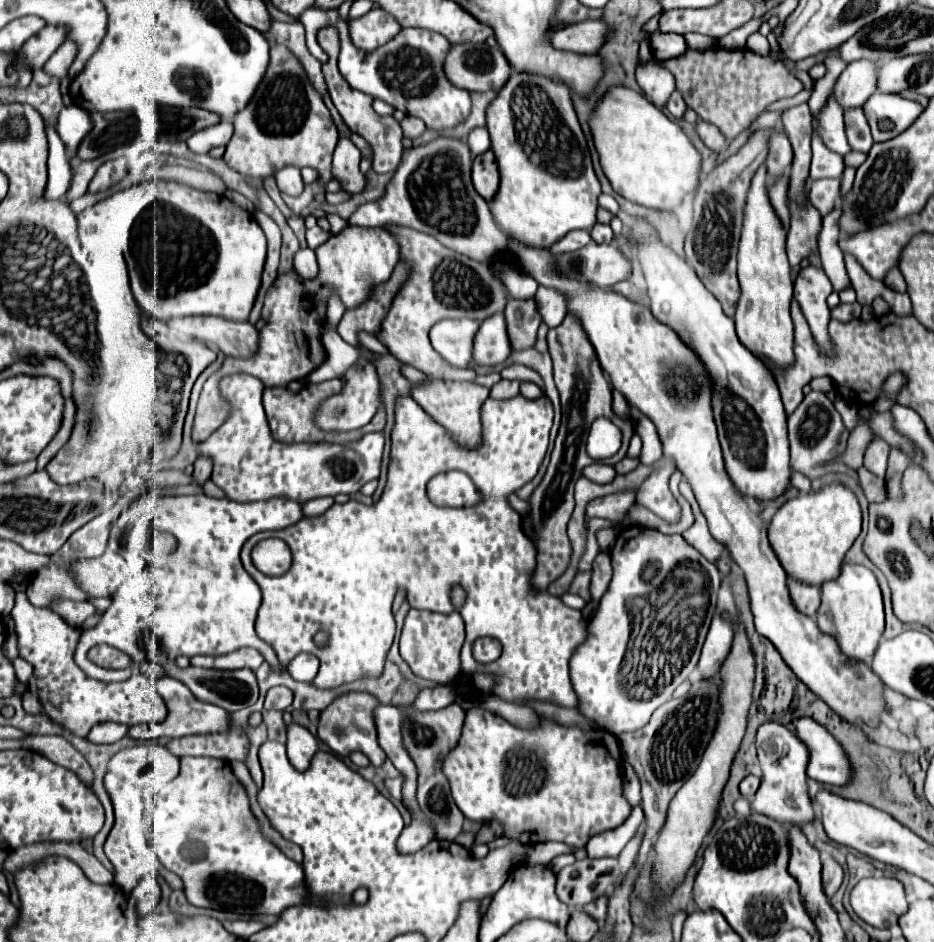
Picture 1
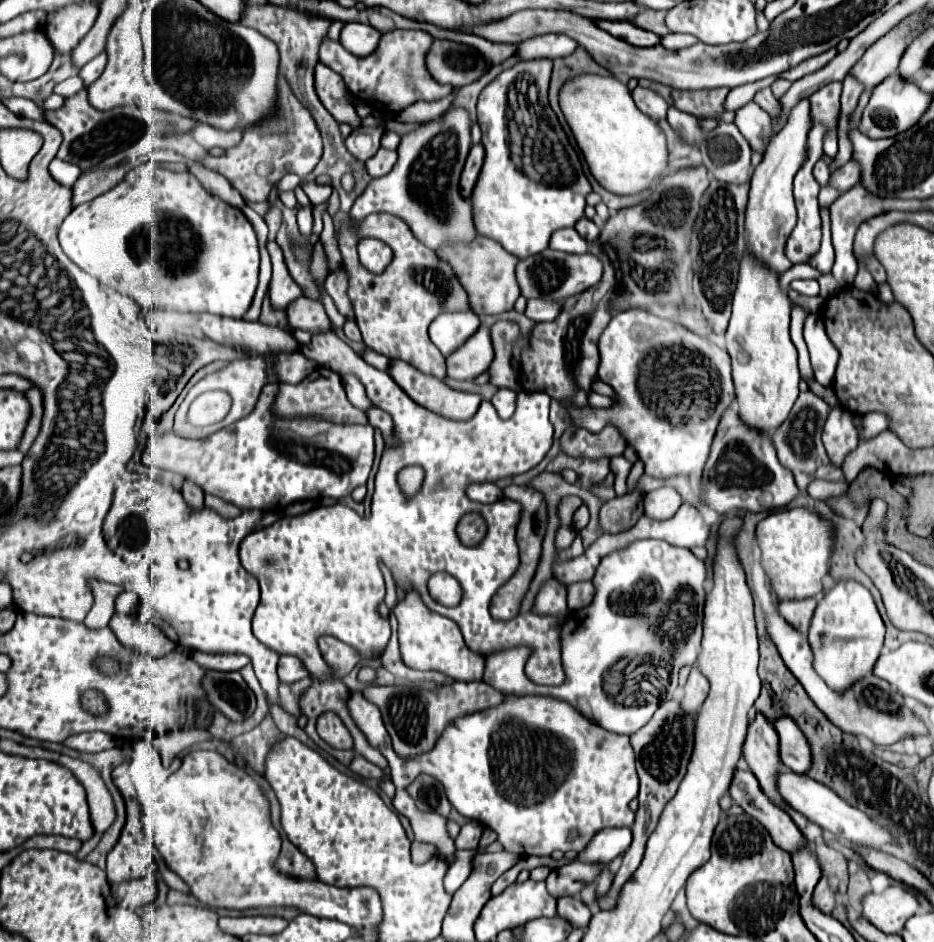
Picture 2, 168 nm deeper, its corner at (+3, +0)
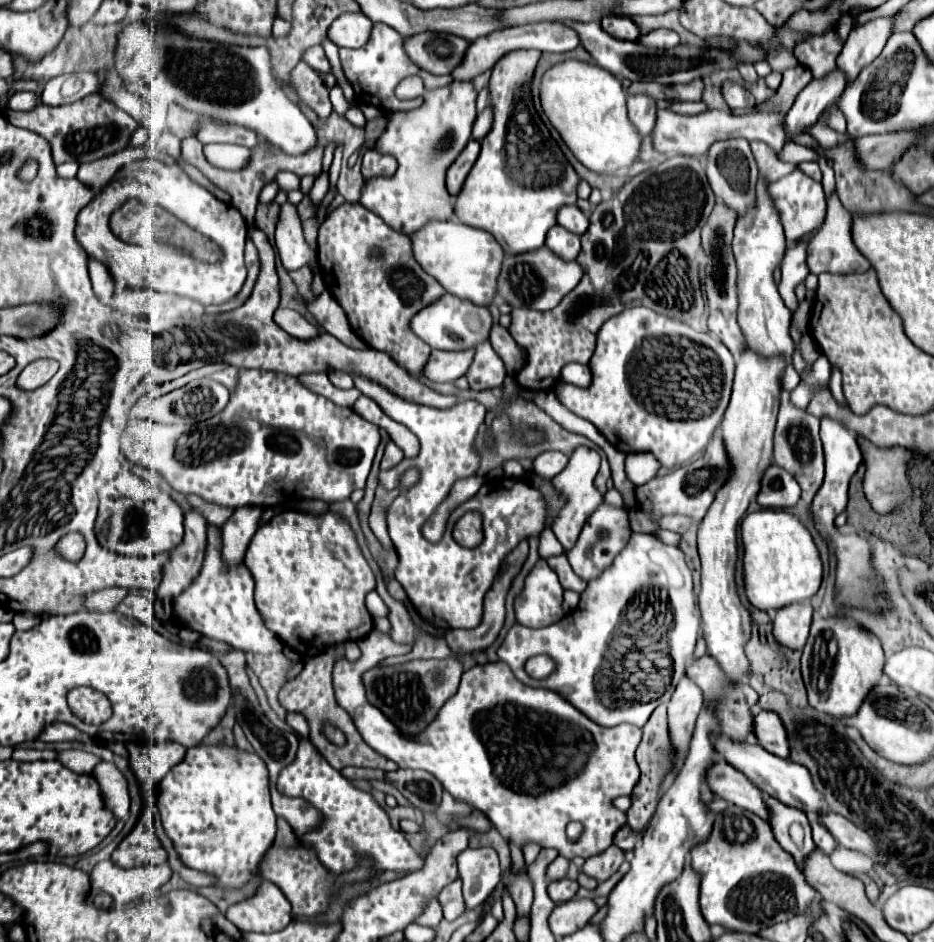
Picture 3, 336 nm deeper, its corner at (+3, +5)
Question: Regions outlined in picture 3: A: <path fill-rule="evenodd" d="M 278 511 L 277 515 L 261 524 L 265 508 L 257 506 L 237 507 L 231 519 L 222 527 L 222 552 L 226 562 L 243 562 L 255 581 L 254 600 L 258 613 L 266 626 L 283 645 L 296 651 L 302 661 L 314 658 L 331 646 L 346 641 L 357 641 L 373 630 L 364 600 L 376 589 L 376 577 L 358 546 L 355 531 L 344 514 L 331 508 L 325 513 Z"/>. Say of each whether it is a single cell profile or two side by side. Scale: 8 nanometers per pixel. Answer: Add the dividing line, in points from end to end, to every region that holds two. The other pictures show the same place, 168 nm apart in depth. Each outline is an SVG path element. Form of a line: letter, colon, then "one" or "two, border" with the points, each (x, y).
A: two, border (261, 524), (247, 544), (243, 561)

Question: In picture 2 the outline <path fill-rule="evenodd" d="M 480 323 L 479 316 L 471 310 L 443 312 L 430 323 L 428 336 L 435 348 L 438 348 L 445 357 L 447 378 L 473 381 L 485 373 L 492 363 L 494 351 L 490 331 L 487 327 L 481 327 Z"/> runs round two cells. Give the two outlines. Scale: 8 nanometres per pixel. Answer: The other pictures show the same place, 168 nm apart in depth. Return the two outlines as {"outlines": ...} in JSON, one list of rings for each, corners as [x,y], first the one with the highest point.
{"outlines":[[[[471,310],[443,312],[430,323],[428,336],[435,348],[447,357],[467,342],[481,327],[480,323],[479,316]]],[[[479,327],[465,344],[445,357],[447,378],[473,381],[480,374],[485,373],[493,357],[490,331],[487,327]]]]}

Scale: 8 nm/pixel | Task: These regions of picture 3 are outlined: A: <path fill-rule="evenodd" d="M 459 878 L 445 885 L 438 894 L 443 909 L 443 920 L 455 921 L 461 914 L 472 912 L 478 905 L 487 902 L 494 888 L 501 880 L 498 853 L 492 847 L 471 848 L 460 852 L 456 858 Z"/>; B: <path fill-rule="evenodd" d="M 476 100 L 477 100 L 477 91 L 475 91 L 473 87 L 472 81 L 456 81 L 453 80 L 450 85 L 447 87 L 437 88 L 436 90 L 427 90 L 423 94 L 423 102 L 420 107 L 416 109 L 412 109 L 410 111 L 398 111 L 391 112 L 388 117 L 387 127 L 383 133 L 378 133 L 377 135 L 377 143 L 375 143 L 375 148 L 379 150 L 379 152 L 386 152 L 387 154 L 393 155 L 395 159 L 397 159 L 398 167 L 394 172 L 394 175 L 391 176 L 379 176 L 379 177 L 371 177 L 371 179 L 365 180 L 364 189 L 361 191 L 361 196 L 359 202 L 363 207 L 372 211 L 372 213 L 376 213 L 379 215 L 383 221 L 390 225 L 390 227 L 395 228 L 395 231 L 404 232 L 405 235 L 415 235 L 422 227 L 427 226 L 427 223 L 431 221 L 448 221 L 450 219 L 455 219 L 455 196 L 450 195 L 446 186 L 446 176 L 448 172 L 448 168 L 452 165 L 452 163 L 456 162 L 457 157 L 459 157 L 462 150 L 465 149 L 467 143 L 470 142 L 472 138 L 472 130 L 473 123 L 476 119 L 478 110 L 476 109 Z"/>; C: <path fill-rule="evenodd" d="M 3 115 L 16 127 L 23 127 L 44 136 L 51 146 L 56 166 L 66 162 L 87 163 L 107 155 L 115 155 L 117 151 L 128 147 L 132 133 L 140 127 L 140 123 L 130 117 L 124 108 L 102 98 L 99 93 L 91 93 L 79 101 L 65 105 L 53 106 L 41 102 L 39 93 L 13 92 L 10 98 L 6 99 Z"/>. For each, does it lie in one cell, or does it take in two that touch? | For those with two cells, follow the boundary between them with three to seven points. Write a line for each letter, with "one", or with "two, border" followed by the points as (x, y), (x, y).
A: two, border (459, 877), (464, 908), (467, 911)
B: one
C: two, border (41, 102), (29, 110), (6, 108)

